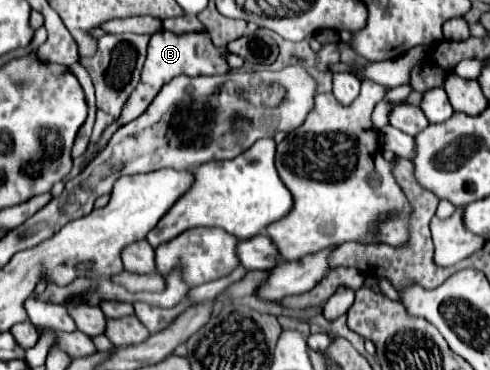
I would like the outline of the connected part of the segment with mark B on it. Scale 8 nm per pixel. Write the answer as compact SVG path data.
M160 30L150 38L150 46L148 46L148 56L144 62L144 70L140 74L140 82L136 86L136 90L128 96L128 102L124 102L124 110L120 112L120 118L114 120L100 136L94 154L84 162L84 166L96 156L100 154L100 150L104 150L104 146L108 144L110 136L122 128L124 124L128 124L130 120L136 120L154 100L154 96L160 92L160 88L170 82L176 76L212 76L212 74L226 74L230 72L230 66L226 62L226 48L216 48L210 40L210 36L206 32L186 32L186 34L174 34L168 30Z

